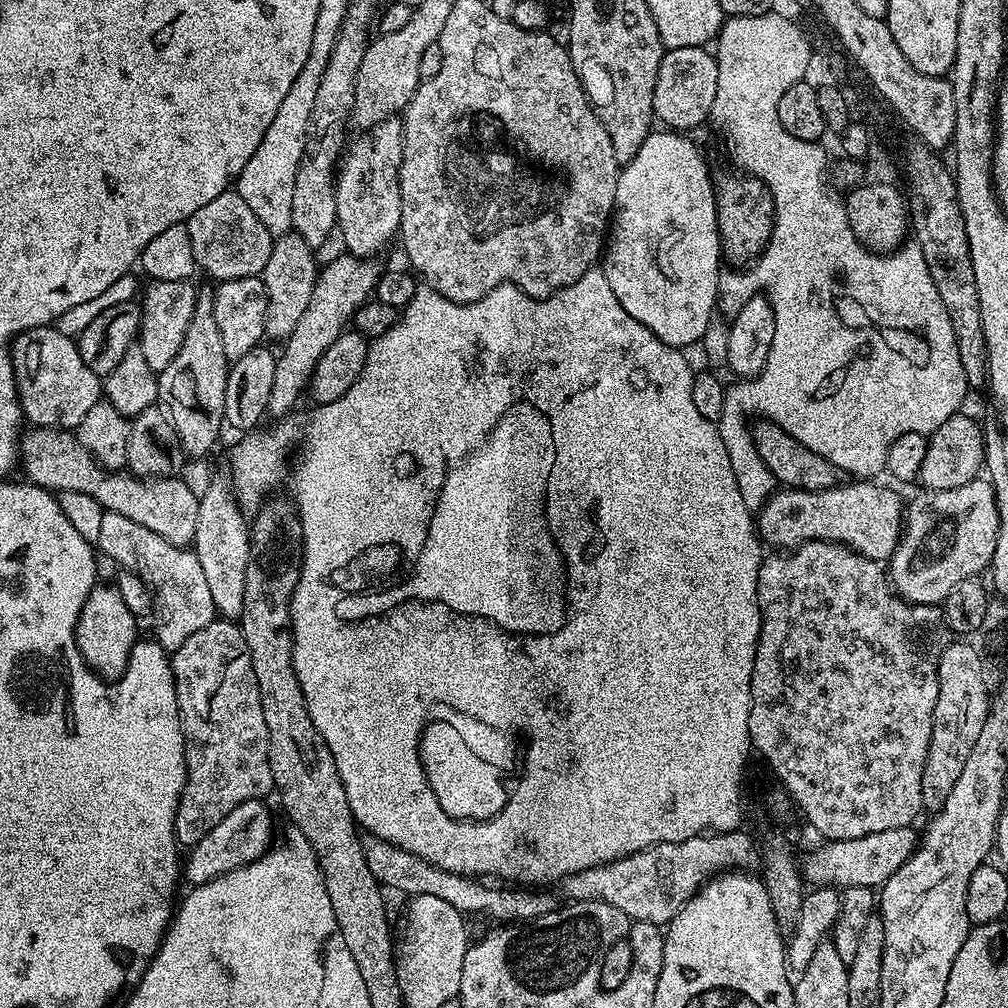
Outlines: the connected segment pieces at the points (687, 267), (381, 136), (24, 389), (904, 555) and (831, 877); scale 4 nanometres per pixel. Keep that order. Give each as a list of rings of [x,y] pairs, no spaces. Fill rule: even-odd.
[[[649,132],[646,142],[642,142],[642,150],[634,154],[634,158],[623,165],[620,177],[616,179],[616,207],[614,219],[610,224],[610,235],[606,240],[607,248],[602,256],[602,267],[606,279],[610,281],[610,290],[614,290],[618,302],[622,302],[622,310],[630,314],[630,318],[638,318],[645,326],[655,334],[664,344],[681,350],[687,349],[687,344],[699,345],[706,334],[707,324],[714,317],[718,308],[718,293],[722,279],[720,264],[722,265],[722,241],[718,230],[718,218],[716,217],[716,190],[714,187],[713,173],[708,173],[708,164],[704,156],[684,136],[676,132]]]
[[[389,118],[347,145],[336,178],[336,227],[349,253],[375,257],[400,231],[400,167],[404,149],[404,122]]]
[[[55,326],[31,328],[20,333],[10,345],[12,365],[16,375],[16,392],[20,395],[20,411],[29,425],[38,428],[79,429],[82,418],[102,400],[102,380],[82,362],[78,346],[72,336],[62,334]]]
[[[987,479],[971,480],[966,486],[941,492],[925,491],[924,496],[907,505],[904,513],[904,527],[900,545],[894,550],[892,559],[887,561],[886,571],[896,595],[910,604],[943,605],[946,594],[962,582],[962,578],[980,576],[991,565],[998,542],[1000,510],[996,505],[996,492]]]
[[[915,827],[891,828],[882,830],[878,834],[866,834],[862,838],[850,838],[849,840],[830,840],[821,843],[821,848],[816,848],[808,857],[802,860],[802,876],[809,885],[817,888],[830,888],[835,886],[837,889],[846,888],[871,888],[879,889],[902,866],[908,859],[916,853],[918,847],[918,832]]]

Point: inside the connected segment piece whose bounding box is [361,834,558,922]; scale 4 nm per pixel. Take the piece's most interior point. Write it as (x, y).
(392, 866)

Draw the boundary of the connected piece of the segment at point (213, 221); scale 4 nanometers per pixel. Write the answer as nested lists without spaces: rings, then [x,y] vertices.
[[[235,190],[218,194],[218,198],[206,202],[202,210],[194,210],[194,214],[186,221],[186,227],[197,269],[213,276],[213,281],[260,276],[263,273],[274,238],[266,230],[266,226],[262,226],[262,222],[254,218],[254,210],[250,210],[246,202],[242,202]]]

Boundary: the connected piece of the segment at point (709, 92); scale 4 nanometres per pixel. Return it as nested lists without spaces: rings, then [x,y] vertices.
[[[707,47],[669,48],[658,66],[658,82],[654,82],[653,117],[668,128],[684,132],[707,121],[718,94],[716,57]]]

